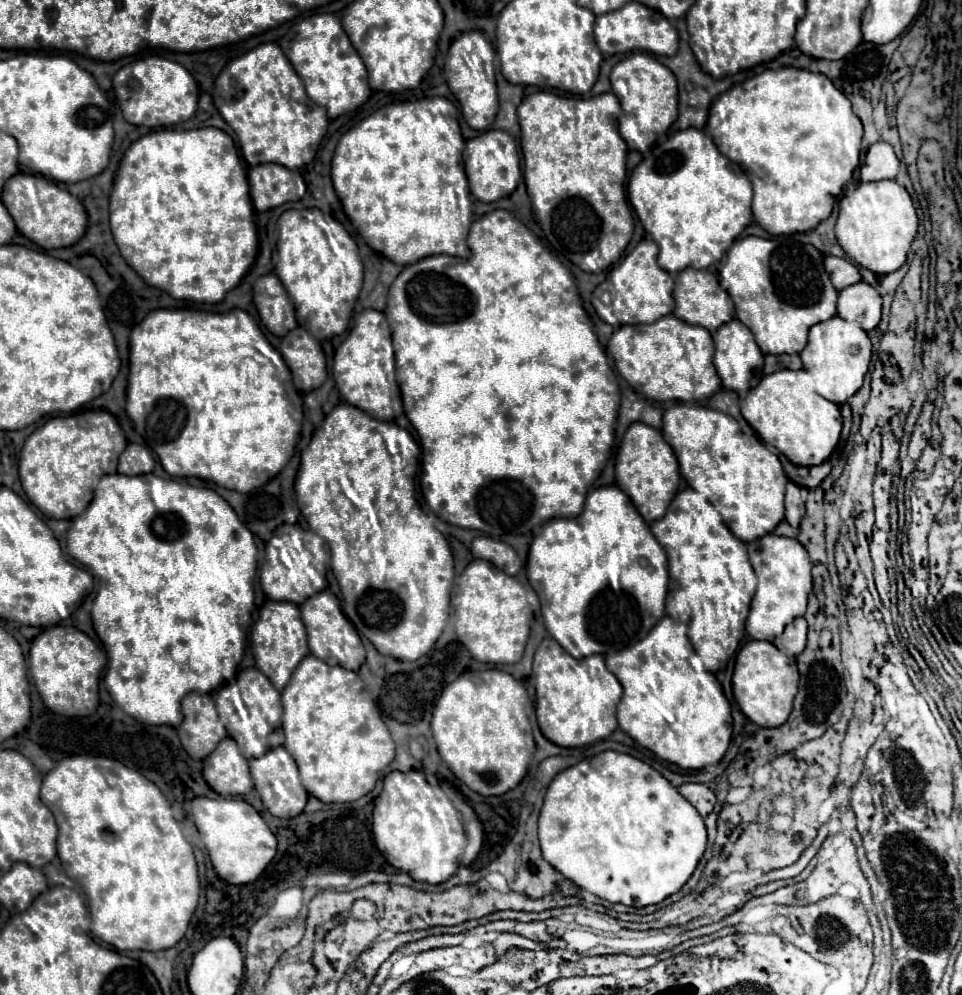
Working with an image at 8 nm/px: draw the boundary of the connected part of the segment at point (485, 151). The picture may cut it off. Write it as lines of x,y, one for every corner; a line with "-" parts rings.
487,130
471,140
463,151
463,164
471,196
481,202
495,202
509,196
522,179
518,146
505,130

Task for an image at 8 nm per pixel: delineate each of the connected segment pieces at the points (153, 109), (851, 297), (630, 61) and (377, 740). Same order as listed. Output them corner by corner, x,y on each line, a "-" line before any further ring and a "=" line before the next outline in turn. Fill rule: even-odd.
161,56
141,58
133,64
123,66
113,76
113,90
117,94
125,120
147,128
171,126
189,120
195,114
199,100
199,86
195,78
181,64
=
857,282
839,292
837,314
845,320
857,320
869,332
881,320
881,296
871,284
=
633,52
611,70
611,88
619,98
623,114
619,118
619,134
629,150
645,152
655,144
677,120
677,80
673,72
657,62
651,54
=
305,656
293,672
287,688
281,694
285,748
295,758
305,790
325,804
353,802
375,788
379,772
395,758
395,744
379,716
379,710
363,686
363,680
341,666
329,666
315,656

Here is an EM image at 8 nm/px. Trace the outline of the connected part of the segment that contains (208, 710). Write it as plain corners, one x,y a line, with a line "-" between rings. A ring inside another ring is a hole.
191,692
183,698
183,722
177,728
181,746
193,760
203,760
227,736
209,694

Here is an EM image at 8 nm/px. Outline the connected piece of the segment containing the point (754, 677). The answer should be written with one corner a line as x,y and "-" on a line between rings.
751,640
736,654
732,676
733,696
743,714
757,726
777,728
789,718
793,698
798,692
799,680
796,662
787,658
771,642

